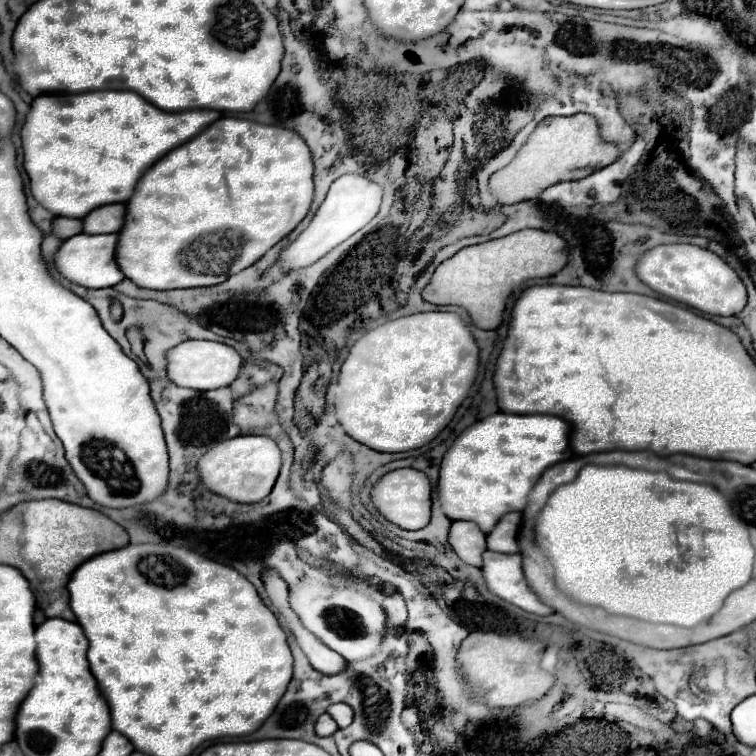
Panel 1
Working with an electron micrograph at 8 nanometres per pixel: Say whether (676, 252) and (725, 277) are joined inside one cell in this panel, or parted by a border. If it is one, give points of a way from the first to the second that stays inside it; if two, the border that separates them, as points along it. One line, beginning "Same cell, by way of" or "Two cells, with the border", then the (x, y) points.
Same cell, by way of (711, 263)

